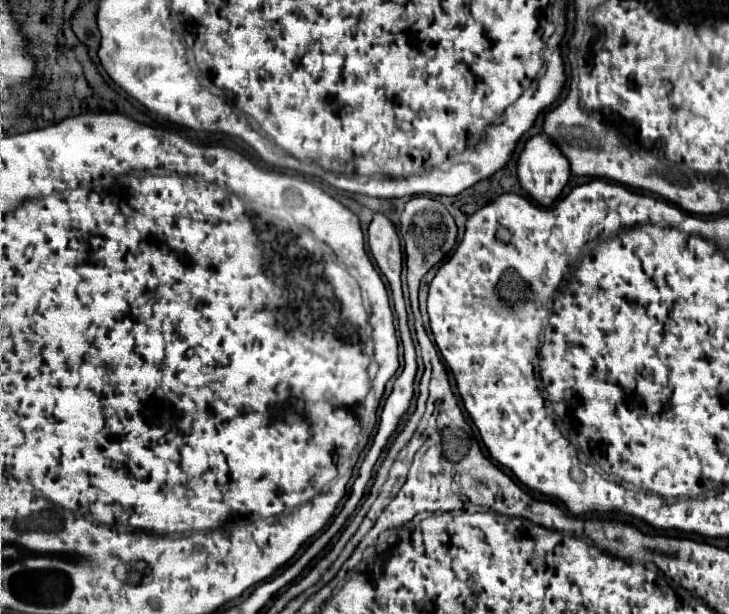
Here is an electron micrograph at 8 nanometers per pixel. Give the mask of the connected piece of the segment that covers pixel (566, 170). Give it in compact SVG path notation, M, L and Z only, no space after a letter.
M537 134L531 140L527 140L519 162L517 162L517 174L519 174L519 182L525 188L525 192L531 194L533 200L537 200L541 206L551 206L555 202L555 198L561 194L563 186L569 180L571 168L569 168L569 160L565 158L565 154L559 150L559 146L545 134Z

